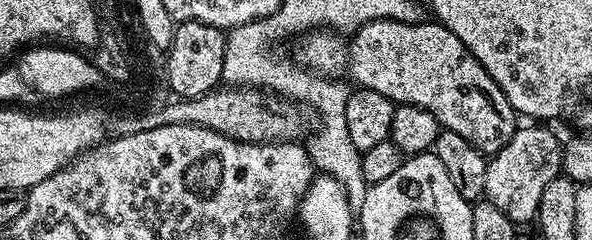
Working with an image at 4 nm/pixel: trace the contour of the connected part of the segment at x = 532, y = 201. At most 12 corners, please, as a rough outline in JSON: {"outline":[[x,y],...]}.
{"outline":[[518,126],[486,162],[484,198],[532,224],[562,140]]}

